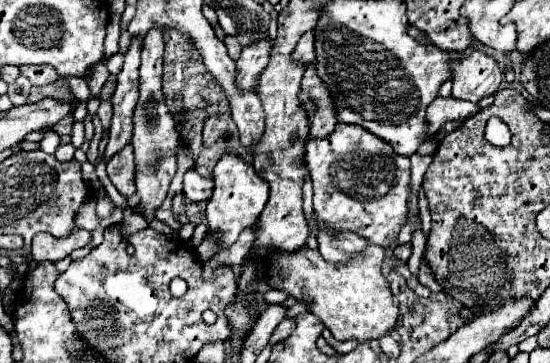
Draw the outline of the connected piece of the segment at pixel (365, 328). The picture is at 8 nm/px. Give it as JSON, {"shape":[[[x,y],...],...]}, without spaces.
{"shape":[[[375,244],[367,248],[367,254],[363,254],[363,258],[353,258],[347,264],[329,264],[323,260],[323,256],[317,250],[305,248],[299,250],[299,254],[281,254],[281,256],[275,254],[275,258],[271,258],[271,278],[279,282],[279,286],[275,286],[277,290],[285,290],[299,300],[307,300],[311,312],[323,320],[323,324],[331,330],[335,340],[339,342],[357,340],[359,344],[363,344],[363,342],[379,340],[385,334],[389,334],[399,318],[399,306],[393,302],[393,294],[387,286],[387,280],[381,274],[383,260],[385,260],[385,248]]]}

